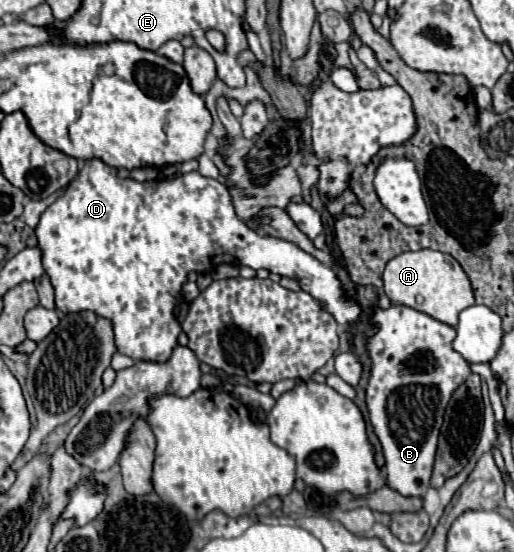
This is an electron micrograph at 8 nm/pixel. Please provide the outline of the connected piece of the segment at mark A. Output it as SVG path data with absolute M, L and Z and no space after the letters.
M436 250L404 252L392 258L386 264L382 278L384 278L384 292L392 302L420 310L448 326L456 326L458 314L474 304L472 286L462 266L452 256L446 256Z

